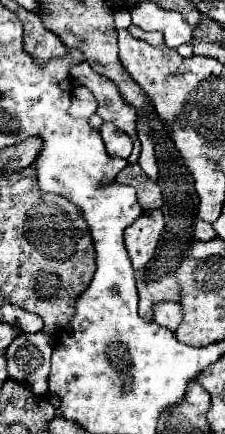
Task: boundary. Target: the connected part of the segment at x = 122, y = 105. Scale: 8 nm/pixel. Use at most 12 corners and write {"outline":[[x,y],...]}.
{"outline":[[75,65],[73,79],[95,95],[97,115],[131,139],[137,109],[113,81],[91,65]]}

